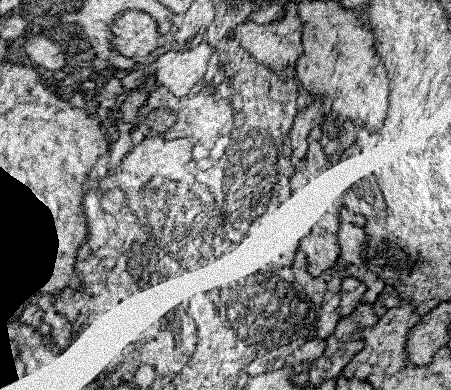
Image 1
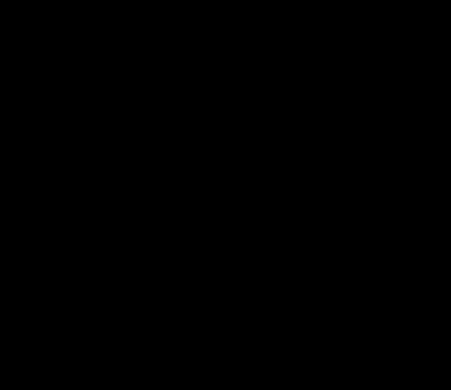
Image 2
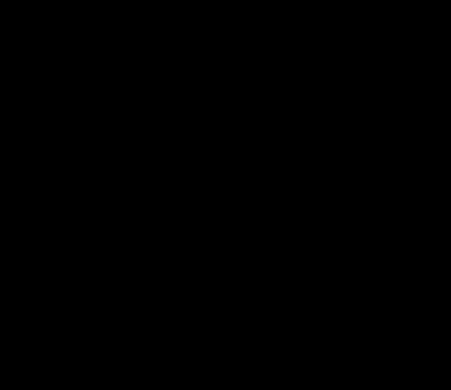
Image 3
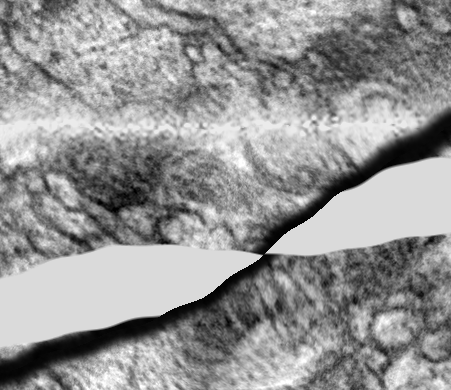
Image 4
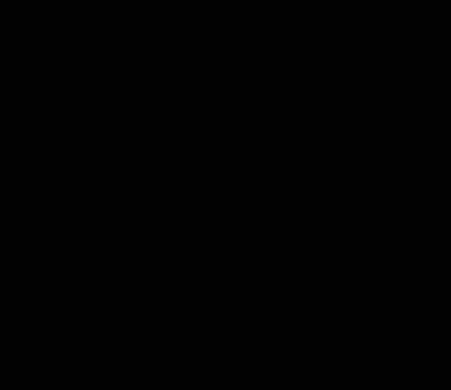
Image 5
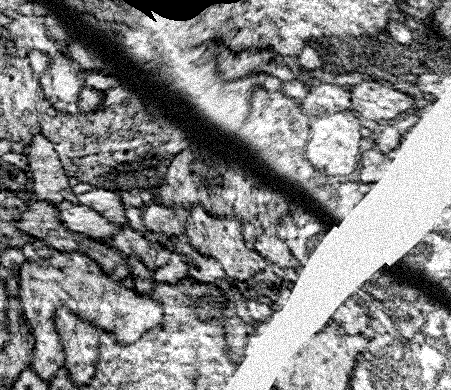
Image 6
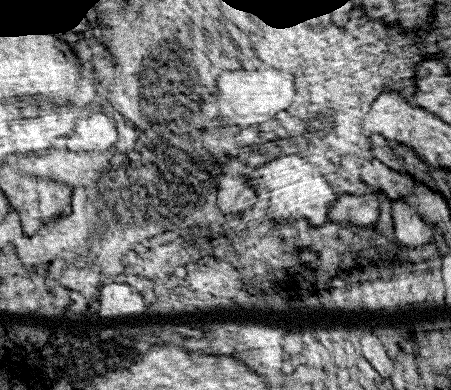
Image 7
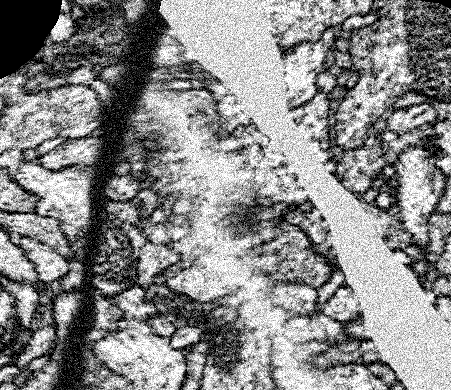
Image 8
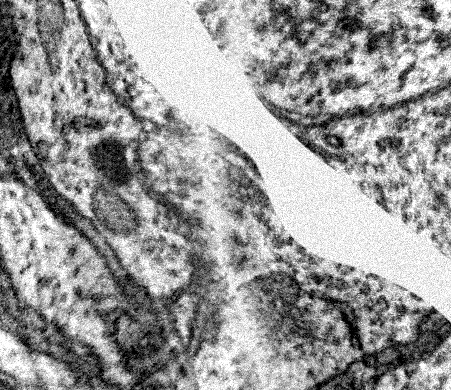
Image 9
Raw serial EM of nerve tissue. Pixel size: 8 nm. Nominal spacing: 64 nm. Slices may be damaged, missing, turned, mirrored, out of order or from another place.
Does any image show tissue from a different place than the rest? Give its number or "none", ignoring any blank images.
9

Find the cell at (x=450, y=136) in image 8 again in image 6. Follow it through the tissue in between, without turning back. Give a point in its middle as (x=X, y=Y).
(x=28, y=29)

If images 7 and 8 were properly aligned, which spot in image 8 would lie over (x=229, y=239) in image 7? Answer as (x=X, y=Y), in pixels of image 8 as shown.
(x=169, y=221)

